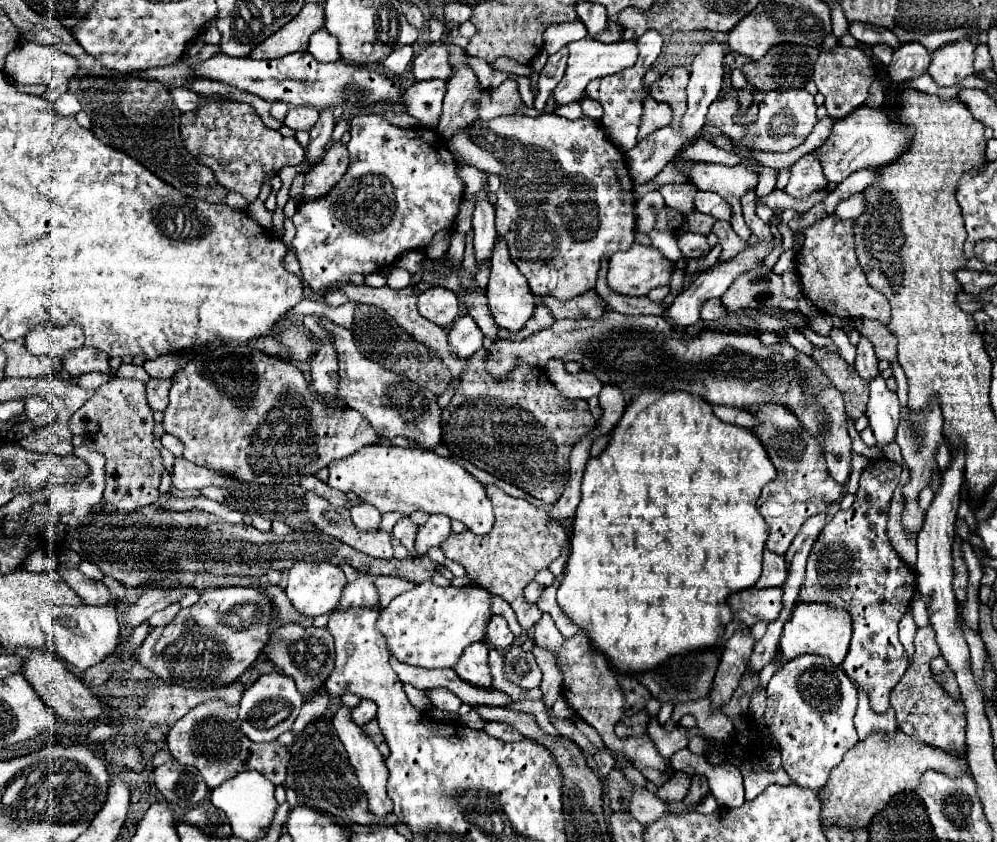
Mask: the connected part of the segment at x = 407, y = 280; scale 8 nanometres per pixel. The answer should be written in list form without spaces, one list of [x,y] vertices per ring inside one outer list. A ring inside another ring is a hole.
[[[393,266],[391,274],[387,276],[387,286],[399,290],[399,288],[405,288],[405,286],[409,286],[409,284],[411,284],[411,274],[409,274],[407,270],[401,270],[401,268]]]

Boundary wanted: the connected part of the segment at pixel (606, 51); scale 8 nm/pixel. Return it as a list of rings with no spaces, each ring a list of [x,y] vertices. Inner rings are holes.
[[[587,36],[579,42],[571,42],[569,44],[569,60],[567,60],[567,72],[563,76],[563,80],[553,88],[551,98],[555,100],[557,106],[565,106],[571,102],[581,100],[585,86],[595,80],[595,78],[603,78],[609,74],[617,74],[629,66],[633,66],[637,62],[637,48],[635,48],[635,40],[619,40],[619,42],[611,42],[611,44],[603,44],[597,42],[595,38]]]

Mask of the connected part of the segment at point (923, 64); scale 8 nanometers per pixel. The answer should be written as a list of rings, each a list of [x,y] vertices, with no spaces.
[[[917,42],[901,44],[899,50],[893,52],[893,60],[887,68],[893,82],[903,82],[907,78],[915,78],[927,72],[931,54]]]

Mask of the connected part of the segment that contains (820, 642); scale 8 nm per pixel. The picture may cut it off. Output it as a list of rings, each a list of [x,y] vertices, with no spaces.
[[[799,602],[783,628],[779,650],[785,660],[793,660],[801,654],[819,654],[829,658],[833,664],[841,664],[849,650],[851,640],[851,616],[845,610],[831,610],[825,604]]]

